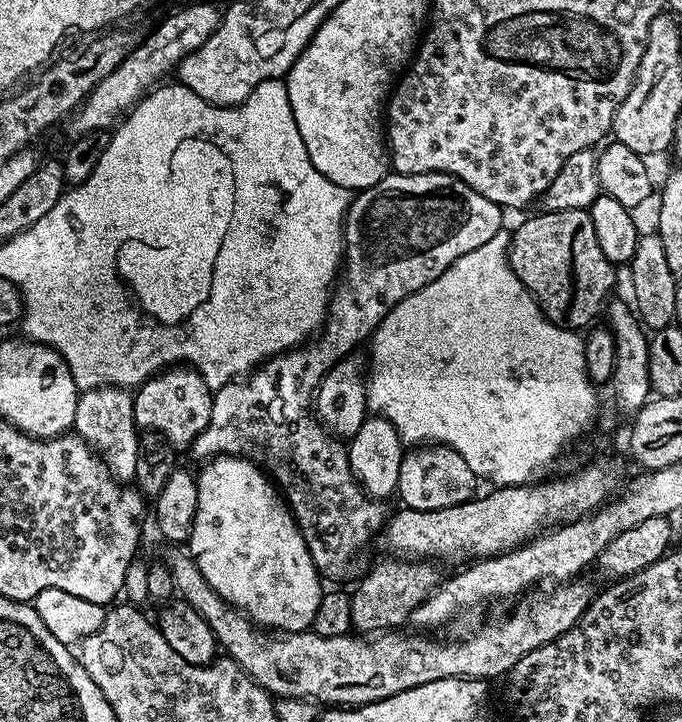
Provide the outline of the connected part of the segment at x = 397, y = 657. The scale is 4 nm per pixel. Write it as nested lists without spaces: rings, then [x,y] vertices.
[[[172,550],[166,557],[166,563],[170,574],[173,576],[173,586],[178,593],[179,599],[185,600],[210,626],[210,630],[216,635],[217,645],[224,648],[231,659],[236,660],[244,670],[254,677],[267,692],[273,697],[296,697],[300,700],[319,702],[324,706],[359,706],[361,704],[373,704],[379,700],[390,698],[402,690],[410,690],[414,686],[422,686],[426,682],[438,682],[442,678],[454,678],[462,676],[473,680],[488,680],[492,676],[503,677],[511,672],[512,667],[521,660],[530,650],[542,646],[551,640],[557,640],[566,630],[570,630],[582,618],[592,602],[594,588],[588,584],[576,584],[578,582],[564,582],[549,594],[545,600],[521,599],[516,609],[505,618],[504,621],[496,620],[485,628],[477,630],[473,636],[465,640],[452,640],[449,644],[443,644],[440,640],[431,640],[428,634],[413,634],[408,630],[393,630],[381,632],[371,638],[365,638],[360,634],[347,636],[335,636],[326,638],[318,636],[309,630],[306,632],[285,632],[277,634],[272,630],[265,630],[254,626],[252,621],[244,615],[241,609],[228,604],[202,578],[202,570],[192,561],[191,555],[184,550]]]

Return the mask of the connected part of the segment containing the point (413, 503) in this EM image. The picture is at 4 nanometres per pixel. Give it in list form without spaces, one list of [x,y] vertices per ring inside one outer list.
[[[428,444],[405,451],[396,492],[400,496],[399,503],[405,508],[437,512],[446,506],[458,506],[473,499],[478,492],[476,484],[478,485],[476,472],[466,466],[466,458],[462,458],[458,450],[449,448],[446,444]]]

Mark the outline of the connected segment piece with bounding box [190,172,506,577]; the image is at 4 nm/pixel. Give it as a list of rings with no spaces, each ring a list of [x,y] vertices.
[[[445,172],[413,176],[389,174],[382,178],[382,182],[357,191],[351,197],[348,213],[344,215],[342,271],[330,293],[328,314],[324,317],[318,335],[303,346],[271,356],[247,376],[215,389],[210,426],[198,434],[190,449],[191,455],[196,455],[200,462],[218,456],[243,456],[264,469],[282,489],[296,525],[306,538],[314,566],[325,577],[347,574],[352,559],[363,550],[364,544],[381,535],[386,523],[386,511],[379,499],[369,496],[357,483],[348,461],[345,441],[327,432],[316,419],[312,411],[316,388],[339,360],[355,353],[359,349],[356,347],[371,337],[395,304],[422,290],[422,286],[434,282],[434,278],[438,278],[454,261],[462,258],[462,254],[478,250],[478,246],[490,242],[494,234],[501,232],[505,227],[504,216],[505,209],[499,204],[490,202],[490,198],[482,198],[478,190]]]

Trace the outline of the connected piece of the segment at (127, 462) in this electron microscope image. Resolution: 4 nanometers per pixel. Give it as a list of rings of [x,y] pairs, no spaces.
[[[90,388],[80,392],[78,410],[74,414],[74,432],[92,445],[113,476],[121,482],[136,478],[141,433],[134,422],[133,393],[126,388]]]

